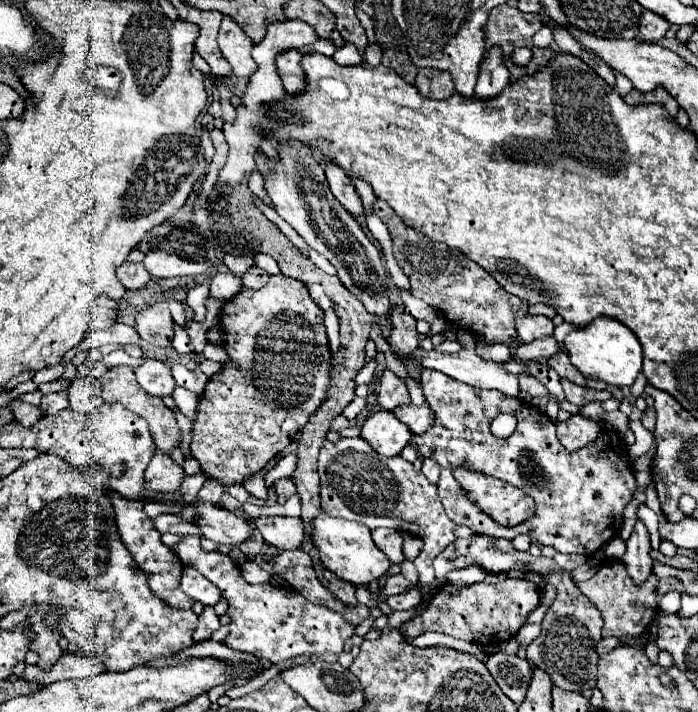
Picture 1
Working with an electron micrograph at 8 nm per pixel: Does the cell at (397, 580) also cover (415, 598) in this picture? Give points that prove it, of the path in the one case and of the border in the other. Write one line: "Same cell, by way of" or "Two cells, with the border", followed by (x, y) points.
Two cells, with the border (384, 600), (389, 598), (389, 596), (402, 594), (402, 591), (408, 590), (408, 587), (411, 587), (412, 585)

